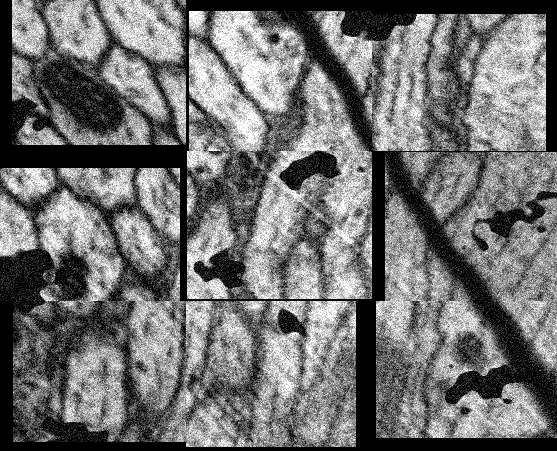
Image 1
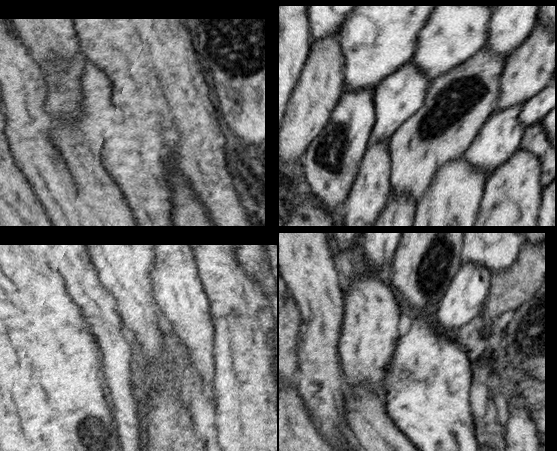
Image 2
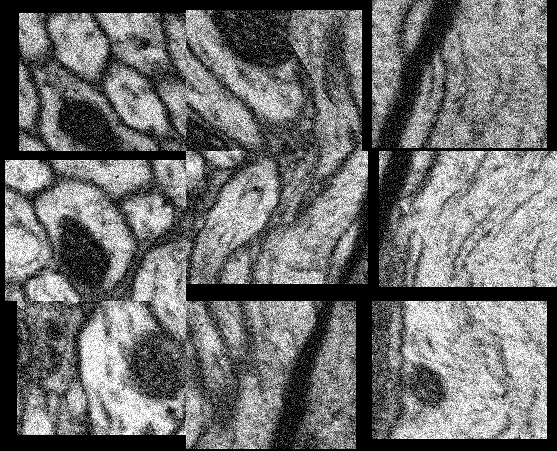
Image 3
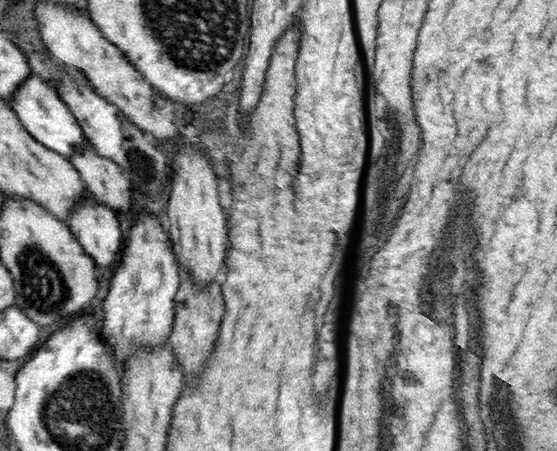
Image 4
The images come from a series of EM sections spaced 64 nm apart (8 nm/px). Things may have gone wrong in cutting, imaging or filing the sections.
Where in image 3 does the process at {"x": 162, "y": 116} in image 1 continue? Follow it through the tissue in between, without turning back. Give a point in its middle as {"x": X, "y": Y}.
{"x": 139, "y": 105}

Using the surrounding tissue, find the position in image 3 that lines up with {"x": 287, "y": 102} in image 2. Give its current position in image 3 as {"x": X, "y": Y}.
{"x": 239, "y": 101}

